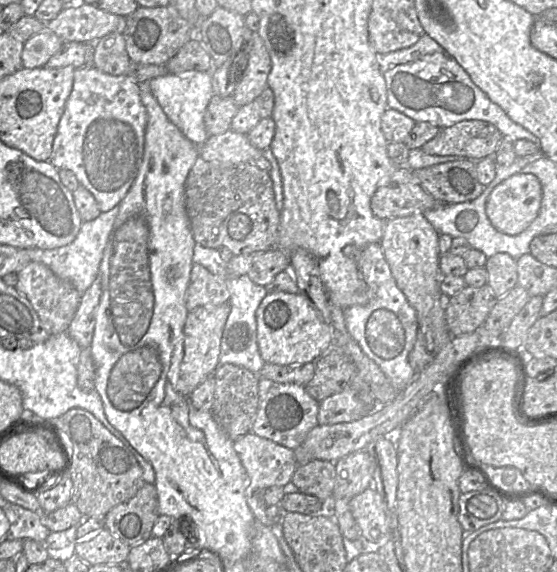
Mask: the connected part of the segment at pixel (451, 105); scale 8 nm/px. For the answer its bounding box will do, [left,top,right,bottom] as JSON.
[377,33,539,147]

